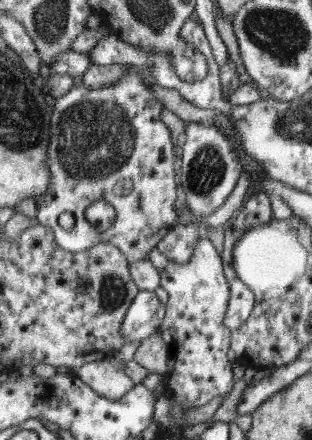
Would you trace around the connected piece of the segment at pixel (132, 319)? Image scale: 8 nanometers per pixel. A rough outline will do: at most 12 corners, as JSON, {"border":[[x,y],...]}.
{"border":[[141,289],[122,323],[126,342],[157,333],[165,305]]}

